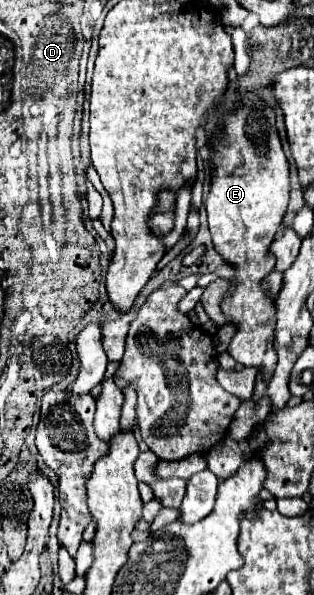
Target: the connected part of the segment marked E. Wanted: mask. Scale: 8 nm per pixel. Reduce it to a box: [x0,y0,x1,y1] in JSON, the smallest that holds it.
[206,94,288,380]

